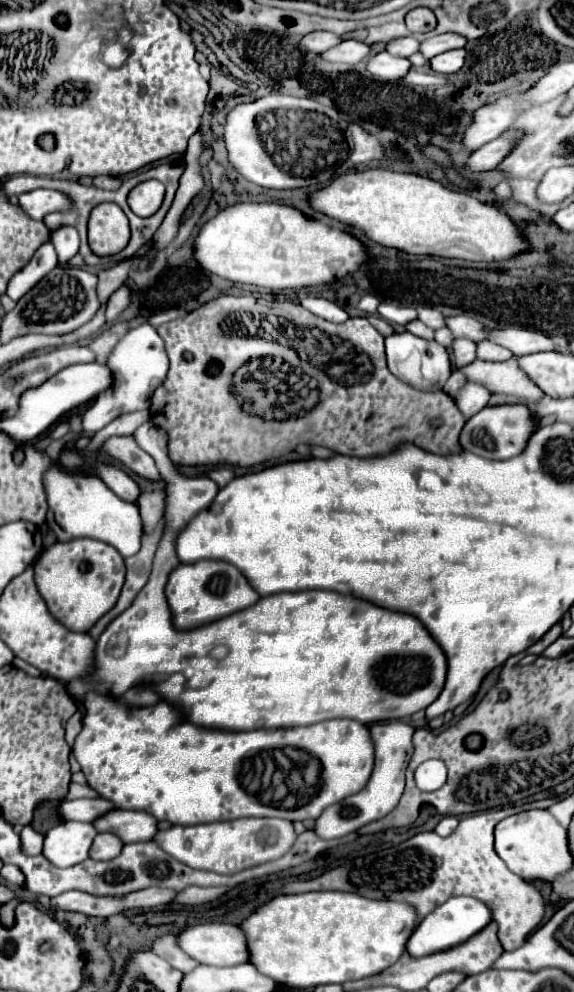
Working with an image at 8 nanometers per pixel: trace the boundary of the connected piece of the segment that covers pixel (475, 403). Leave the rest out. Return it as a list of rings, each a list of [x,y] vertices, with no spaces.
[[[468,380],[468,382],[458,390],[456,404],[463,413],[466,421],[468,421],[470,417],[478,413],[488,404],[490,396],[492,396],[492,394],[490,394],[490,390],[488,390],[486,386],[482,386],[480,382]]]

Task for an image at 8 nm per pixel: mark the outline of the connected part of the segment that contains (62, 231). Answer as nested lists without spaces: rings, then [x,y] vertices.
[[[58,228],[52,232],[54,236],[54,246],[58,252],[60,264],[66,264],[74,254],[78,254],[78,232],[76,228]]]

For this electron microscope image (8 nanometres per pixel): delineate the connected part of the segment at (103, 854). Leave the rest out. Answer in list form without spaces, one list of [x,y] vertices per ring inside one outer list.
[[[102,832],[94,838],[94,844],[90,848],[90,858],[94,860],[110,860],[118,856],[118,852],[124,848],[124,842],[112,834],[112,832]]]

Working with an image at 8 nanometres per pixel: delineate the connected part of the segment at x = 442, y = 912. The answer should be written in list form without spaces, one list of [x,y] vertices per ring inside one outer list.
[[[454,896],[422,920],[422,924],[418,926],[418,930],[414,932],[414,936],[408,942],[408,952],[412,958],[418,958],[418,956],[430,956],[436,952],[450,950],[450,948],[466,942],[470,936],[478,934],[490,922],[492,922],[492,910],[488,904],[484,904],[472,896]]]

